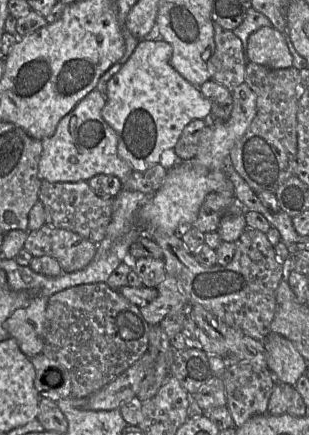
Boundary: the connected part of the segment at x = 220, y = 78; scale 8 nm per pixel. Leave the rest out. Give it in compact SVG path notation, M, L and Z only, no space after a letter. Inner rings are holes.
M214 23L215 55L212 80L233 92L245 82L247 57L241 39Z

